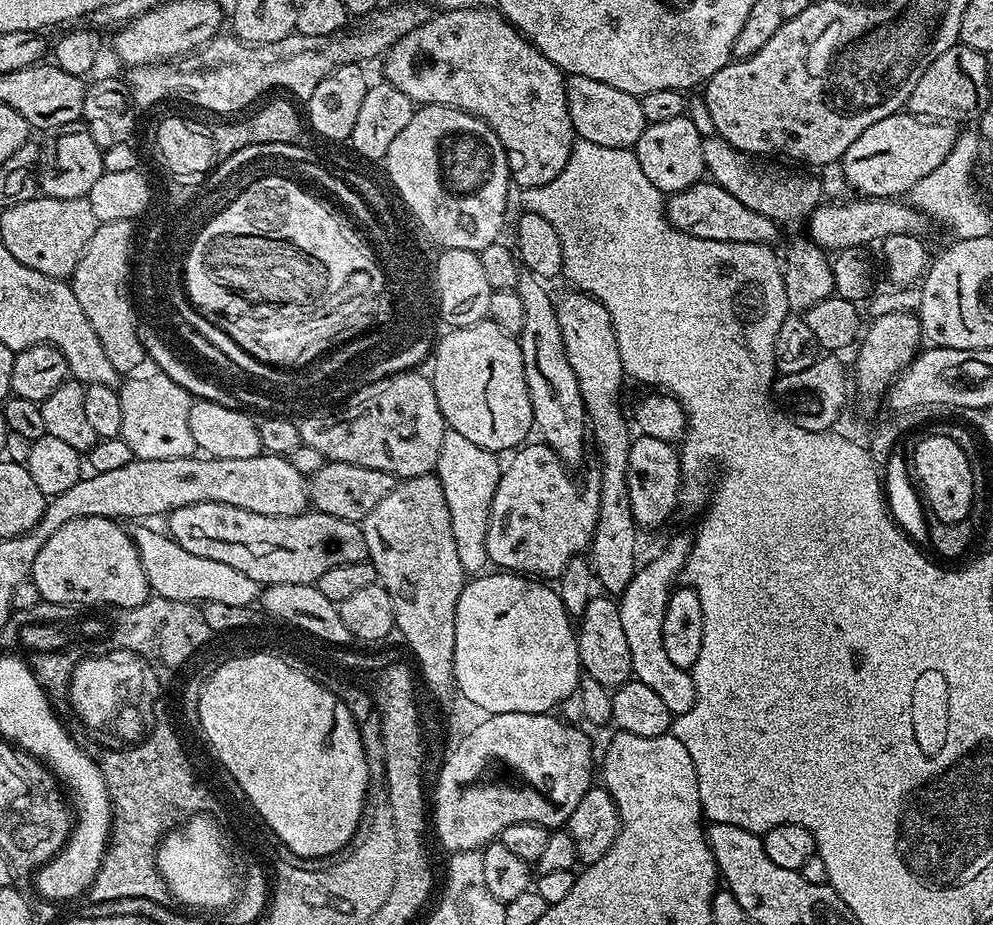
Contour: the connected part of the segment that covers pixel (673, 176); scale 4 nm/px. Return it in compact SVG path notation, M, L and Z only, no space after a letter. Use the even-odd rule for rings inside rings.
M687 115L679 116L670 122L658 122L647 125L638 138L635 154L638 166L642 166L646 178L658 186L658 190L665 194L681 192L690 186L701 183L706 169L703 162L702 144L704 137L694 126L694 122ZM702 175L702 176L700 176Z

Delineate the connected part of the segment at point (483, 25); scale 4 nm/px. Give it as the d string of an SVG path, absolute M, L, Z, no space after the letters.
M473 6L437 11L425 24L394 42L382 63L383 79L402 90L413 105L454 106L485 120L508 151L508 174L511 183L515 187L517 184L517 189L546 186L546 182L554 182L566 166L577 135L572 129L570 110L566 106L565 73L554 66L546 54L537 50L495 7Z

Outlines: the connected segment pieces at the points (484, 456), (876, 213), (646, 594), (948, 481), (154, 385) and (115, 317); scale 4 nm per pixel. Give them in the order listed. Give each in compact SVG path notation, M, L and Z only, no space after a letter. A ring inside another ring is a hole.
M451 430L442 434L442 450L438 454L434 475L440 480L442 494L446 494L446 506L450 508L450 530L454 530L458 562L462 562L468 574L479 573L489 563L486 554L488 511L502 471L501 461L496 460L499 460L497 453L469 442L467 438L462 438L462 434Z
M855 198L845 204L821 203L806 220L807 235L820 248L841 250L871 246L891 236L917 236L930 227L929 221L911 203L900 198ZM904 203L904 204L903 204ZM834 248L834 249L832 249Z
M680 532L668 540L669 544L653 558L649 564L641 563L638 571L632 575L630 586L619 597L618 618L622 618L622 626L626 630L626 643L632 651L632 675L650 686L666 702L673 713L684 712L696 701L696 687L692 681L689 669L674 666L670 657L664 653L662 646L662 618L664 606L668 603L673 591L672 580L681 579L684 563L688 561L690 536Z
M947 434L922 437L910 453L910 468L918 481L923 503L934 510L942 522L962 522L973 515L972 499L976 496L976 476L972 473L974 462L954 438Z
M158 370L153 373L127 377L119 385L117 392L122 409L120 435L130 446L135 459L165 460L195 455L198 449L189 424L194 398L168 375Z
M131 220L97 223L94 238L90 238L78 266L70 277L74 298L78 298L86 318L90 318L90 326L94 326L94 334L98 334L98 342L102 342L102 350L106 350L106 358L110 358L110 366L114 366L114 370L122 374L135 373L137 371L135 368L146 360L144 347L138 338L134 296L125 279L130 242L128 236L133 230L133 225Z

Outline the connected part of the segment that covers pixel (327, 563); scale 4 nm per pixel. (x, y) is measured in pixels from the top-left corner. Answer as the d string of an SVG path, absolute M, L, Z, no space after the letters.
M198 502L173 510L167 517L167 531L178 542L178 546L182 546L182 550L190 550L190 554L198 554L202 558L214 558L214 562L226 562L226 566L234 566L234 570L250 574L250 578L254 578L261 586L282 582L315 584L326 570L330 570L330 566L368 559L364 530L357 521L334 518L315 510L305 510L298 516L267 516L242 510L238 506Z

